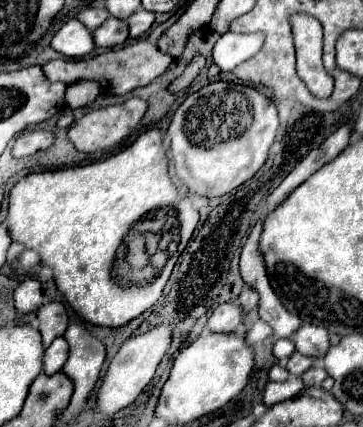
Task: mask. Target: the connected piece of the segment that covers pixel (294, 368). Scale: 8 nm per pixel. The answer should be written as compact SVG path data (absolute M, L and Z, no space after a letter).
M295 351L287 363L287 371L291 375L303 375L307 369L311 369L315 365L315 361L317 361L317 357L307 357L307 355L301 355Z

